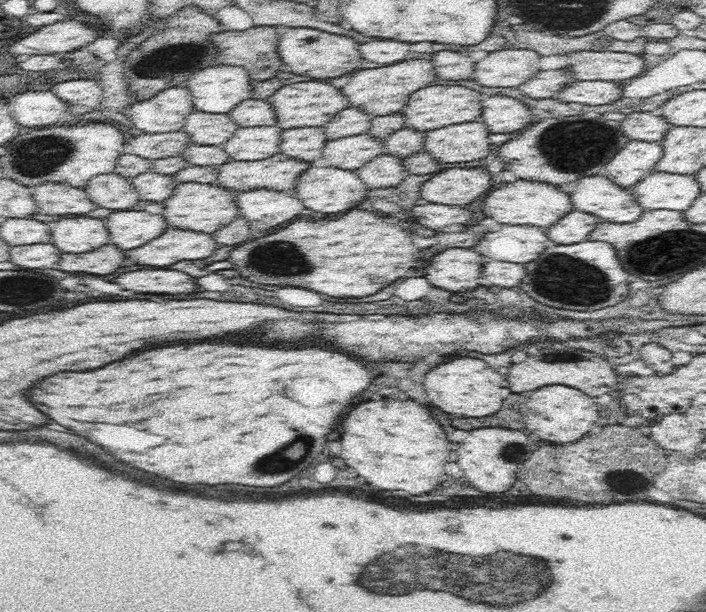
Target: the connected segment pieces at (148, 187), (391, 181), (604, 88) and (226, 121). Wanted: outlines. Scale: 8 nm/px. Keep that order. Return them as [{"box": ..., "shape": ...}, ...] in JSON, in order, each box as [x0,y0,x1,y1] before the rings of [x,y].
[{"box":[131,170,177,202],"shape":[[[152,170],[139,174],[131,181],[138,191],[139,200],[151,200],[152,202],[163,202],[170,198],[177,184],[172,176],[158,174]]]},{"box":[355,154,409,190],"shape":[[[390,154],[378,155],[355,170],[367,190],[398,186],[409,174],[403,159]]]},{"box":[557,80,622,106],"shape":[[[574,80],[559,92],[557,98],[562,102],[589,106],[610,104],[622,98],[622,82],[610,80]]]},{"box":[182,110,238,146],"shape":[[[193,110],[187,119],[182,130],[190,135],[192,143],[198,145],[222,146],[238,128],[229,113]]]}]

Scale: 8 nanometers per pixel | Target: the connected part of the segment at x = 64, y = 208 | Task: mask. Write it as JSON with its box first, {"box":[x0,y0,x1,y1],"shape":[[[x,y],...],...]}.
{"box":[32,182,96,216],"shape":[[[46,182],[32,190],[38,210],[50,216],[77,216],[88,214],[96,208],[93,200],[82,188],[70,186],[67,183]]]}

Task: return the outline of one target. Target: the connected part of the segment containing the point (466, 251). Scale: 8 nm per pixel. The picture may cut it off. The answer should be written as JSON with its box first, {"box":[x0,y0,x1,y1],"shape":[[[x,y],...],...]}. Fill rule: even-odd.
{"box":[426,247,487,294],"shape":[[[466,247],[446,249],[430,261],[432,264],[426,268],[428,282],[436,284],[436,288],[461,294],[480,285],[480,270],[487,260],[473,247]]]}

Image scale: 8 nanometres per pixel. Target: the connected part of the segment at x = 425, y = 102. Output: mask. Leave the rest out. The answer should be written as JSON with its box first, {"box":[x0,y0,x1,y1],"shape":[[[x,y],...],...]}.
{"box":[404,85,484,132],"shape":[[[430,85],[410,94],[404,114],[405,126],[420,132],[436,130],[448,125],[479,120],[484,96],[472,88],[461,85]]]}

